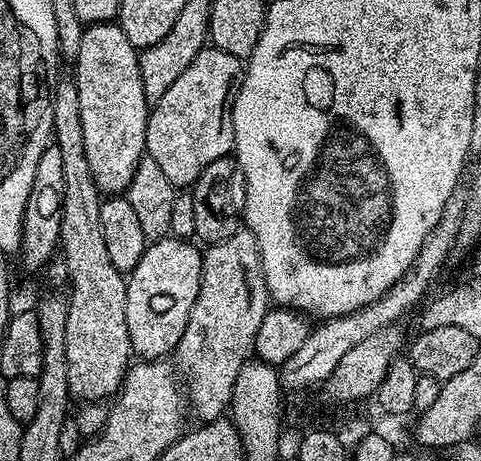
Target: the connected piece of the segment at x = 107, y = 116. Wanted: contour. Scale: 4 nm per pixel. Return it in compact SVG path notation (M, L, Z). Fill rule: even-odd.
M118 23L93 24L83 29L81 50L74 58L73 67L95 184L103 194L126 193L147 147L149 105L141 86L139 52L125 38Z

